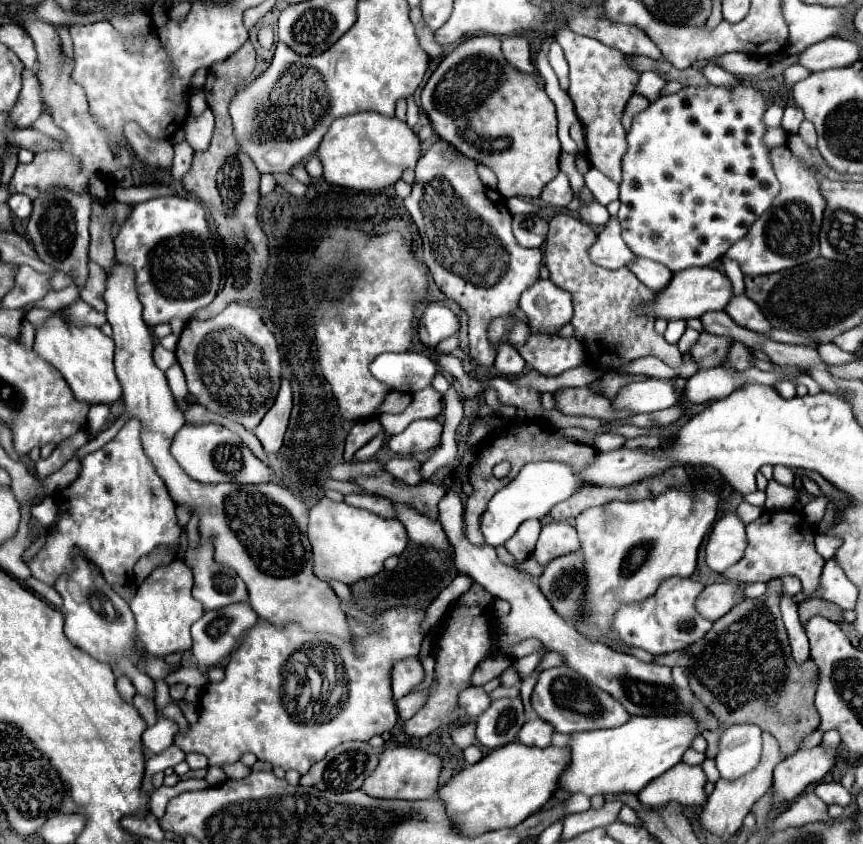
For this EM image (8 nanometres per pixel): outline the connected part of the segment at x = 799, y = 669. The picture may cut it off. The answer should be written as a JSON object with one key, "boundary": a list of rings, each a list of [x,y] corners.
{"boundary":[[[771,579],[767,583],[767,593],[757,599],[743,599],[739,601],[727,615],[719,617],[713,623],[711,631],[729,631],[727,635],[721,633],[709,633],[701,641],[693,643],[691,647],[683,651],[671,651],[665,655],[653,657],[653,663],[667,665],[667,667],[685,667],[689,677],[689,687],[695,693],[695,697],[711,709],[715,717],[719,717],[719,731],[703,733],[707,739],[707,757],[715,757],[719,751],[719,733],[723,733],[723,727],[731,727],[731,723],[755,723],[763,731],[771,731],[771,735],[779,741],[779,747],[783,751],[783,757],[789,757],[795,753],[801,745],[801,741],[811,735],[819,727],[819,713],[813,705],[815,687],[817,687],[817,667],[813,659],[807,659],[803,665],[797,665],[791,655],[791,645],[787,637],[787,629],[781,619],[779,611],[779,593],[781,593],[781,579]]]}

